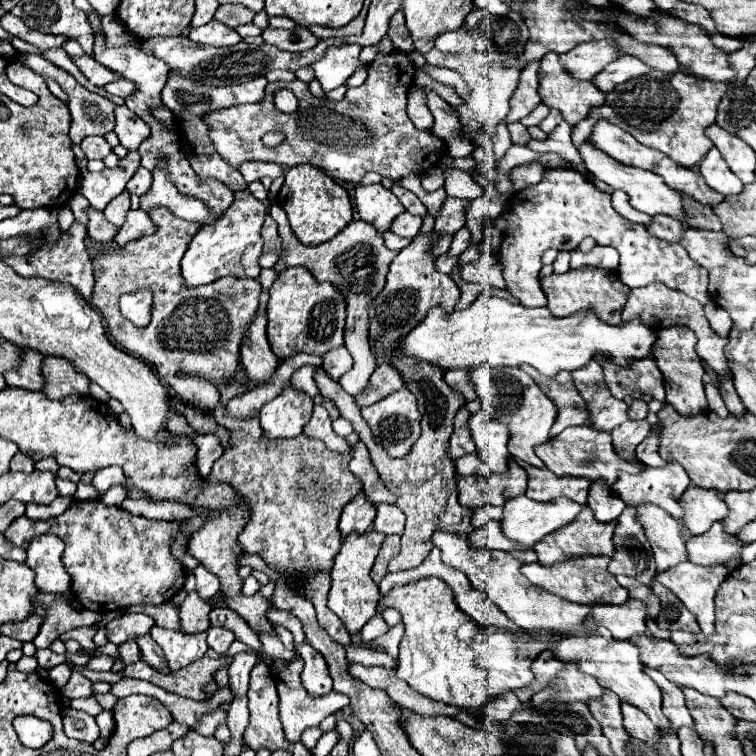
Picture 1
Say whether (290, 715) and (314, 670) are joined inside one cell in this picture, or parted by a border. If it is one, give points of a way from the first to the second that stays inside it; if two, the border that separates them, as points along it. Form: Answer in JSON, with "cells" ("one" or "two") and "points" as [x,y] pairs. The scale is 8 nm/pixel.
{"cells":"two","points":[[297,655],[302,659],[303,666],[300,678],[307,693],[313,697],[323,697],[323,695],[333,691]]}

